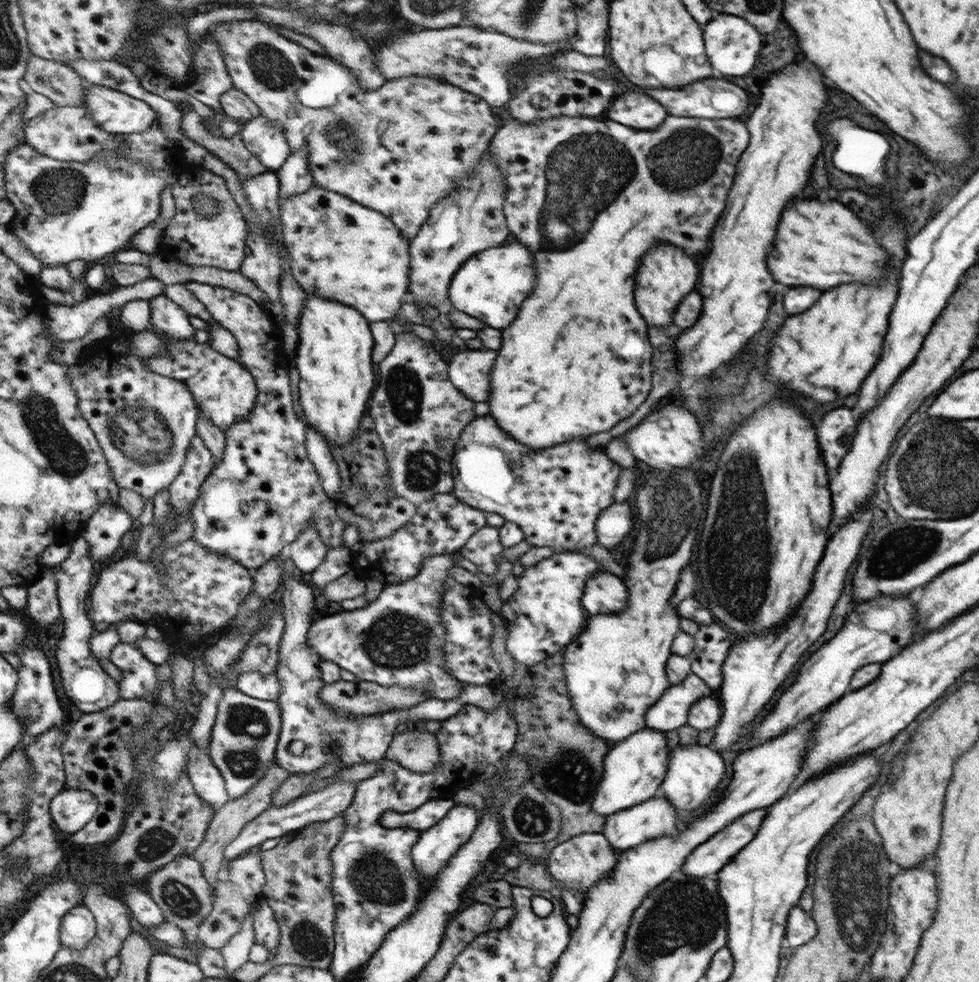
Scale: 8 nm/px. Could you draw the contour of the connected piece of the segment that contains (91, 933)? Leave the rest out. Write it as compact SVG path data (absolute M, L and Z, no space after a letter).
M86 905L76 906L62 924L63 944L74 950L84 950L98 933L94 912Z

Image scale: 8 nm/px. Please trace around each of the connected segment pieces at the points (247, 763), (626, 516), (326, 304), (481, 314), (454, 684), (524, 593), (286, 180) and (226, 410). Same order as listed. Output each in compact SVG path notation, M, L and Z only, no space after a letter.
M226 687L219 715L211 740L211 755L223 772L232 799L243 798L277 762L277 752L283 731L282 707L278 701L260 700L248 696L242 689Z
M630 502L614 503L606 508L597 520L597 542L607 548L612 548L622 542L622 539L632 530L632 514Z
M314 293L309 294L299 322L299 330L301 345L297 354L297 367L301 374L300 405L304 417L309 426L314 426L326 436L331 447L350 446L361 427L362 416L368 408L366 400L370 400L374 388L373 347L376 346L376 341L373 339L370 320L350 305Z
M516 240L474 254L470 258L470 264L466 264L466 268L462 268L462 272L458 272L458 276L453 277L454 288L449 288L448 307L453 307L460 312L464 312L464 314L469 314L481 320L486 327L503 330L510 327L512 320L516 318L520 304L530 294L533 294L536 280L535 260L531 250L525 244Z
M430 555L422 561L415 577L394 585L387 585L376 600L365 607L353 611L340 610L335 615L316 618L310 631L308 644L322 655L324 661L339 664L344 670L353 672L360 681L370 681L381 685L402 685L413 687L424 685L429 698L450 700L460 696L463 686L445 668L444 646L446 646L445 628L441 623L441 598L443 580L450 577L448 569L456 566L455 555Z
M575 551L556 552L554 556L526 567L517 578L516 592L503 601L500 616L508 629L506 651L528 667L564 651L564 646L568 646L585 627L587 620L584 620L580 598L584 598L589 576L600 571L607 570L597 560Z
M308 149L296 151L290 156L288 163L278 171L281 180L281 200L295 194L308 192L315 185L316 180L308 157Z
M162 335L160 338L167 344L169 351L150 357L150 369L160 375L184 381L197 398L205 417L213 420L222 431L230 431L234 424L246 420L254 413L260 388L254 374L246 370L239 360L221 353L210 341L198 342L195 336L190 339L175 339Z

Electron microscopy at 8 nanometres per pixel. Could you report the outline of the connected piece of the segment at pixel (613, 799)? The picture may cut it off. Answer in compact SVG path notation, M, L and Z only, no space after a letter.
M644 727L628 739L615 743L604 760L604 772L593 796L592 808L602 816L608 816L637 806L659 795L660 786L668 772L669 752L666 731Z

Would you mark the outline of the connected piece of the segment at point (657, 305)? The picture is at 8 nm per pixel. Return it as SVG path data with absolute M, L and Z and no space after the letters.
M672 243L660 244L650 248L638 266L635 287L638 287L638 308L642 308L642 316L646 316L650 326L666 326L673 324L676 306L680 300L694 292L698 284L698 268L688 253Z

